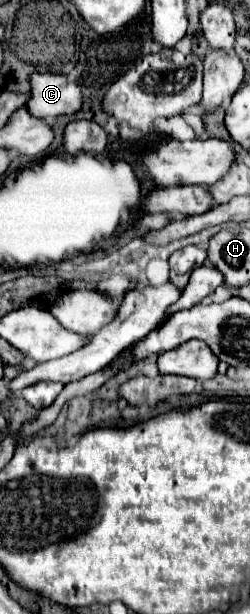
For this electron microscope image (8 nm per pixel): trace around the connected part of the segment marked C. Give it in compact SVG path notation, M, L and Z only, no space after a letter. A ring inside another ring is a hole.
M35 72L31 74L31 98L27 102L27 108L33 116L37 118L53 118L53 116L63 116L63 114L75 114L83 106L83 94L77 82L71 82L63 74L51 74L51 72Z

